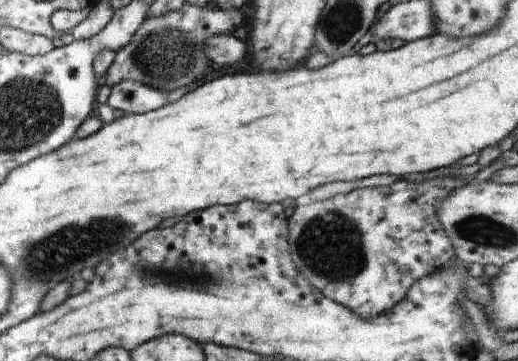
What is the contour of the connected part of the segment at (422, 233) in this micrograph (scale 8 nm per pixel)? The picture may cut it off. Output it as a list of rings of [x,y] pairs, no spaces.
[[[449,175],[422,183],[397,180],[390,185],[358,188],[347,194],[296,206],[292,217],[287,219],[289,251],[296,269],[310,281],[313,289],[348,307],[364,321],[384,311],[388,313],[388,309],[406,297],[416,281],[441,270],[455,255],[436,211],[454,189],[467,184],[464,178]]]

